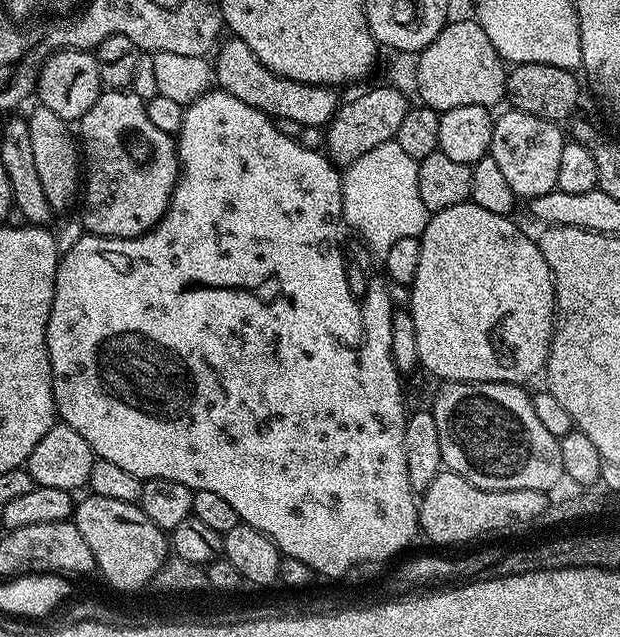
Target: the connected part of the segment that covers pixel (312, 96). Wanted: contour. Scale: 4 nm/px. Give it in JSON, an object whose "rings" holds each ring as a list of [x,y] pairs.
{"rings":[[[227,39],[215,51],[215,83],[220,90],[231,93],[231,97],[239,97],[239,101],[247,101],[247,105],[259,109],[274,120],[286,119],[287,122],[298,123],[301,127],[321,129],[333,118],[339,106],[339,98],[337,99],[336,93],[333,92],[336,90],[332,86],[320,87],[314,83],[300,83],[276,75],[261,64],[259,57],[255,57],[255,53],[247,49],[242,39]]]}

